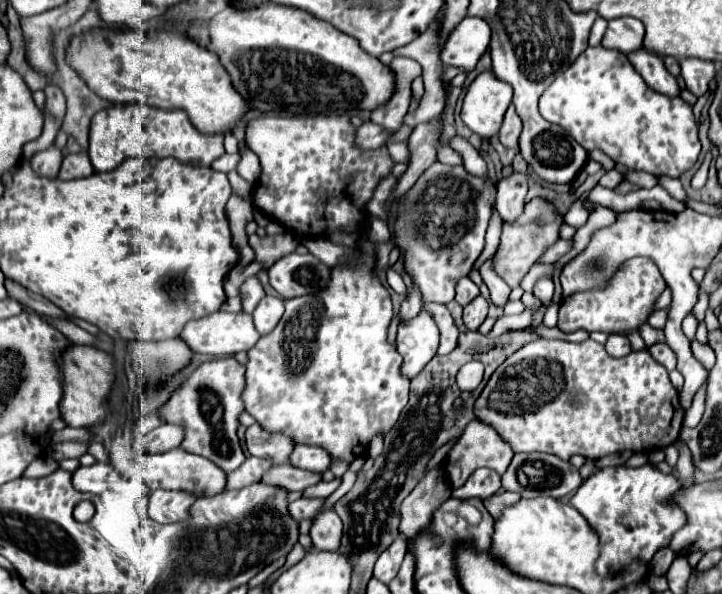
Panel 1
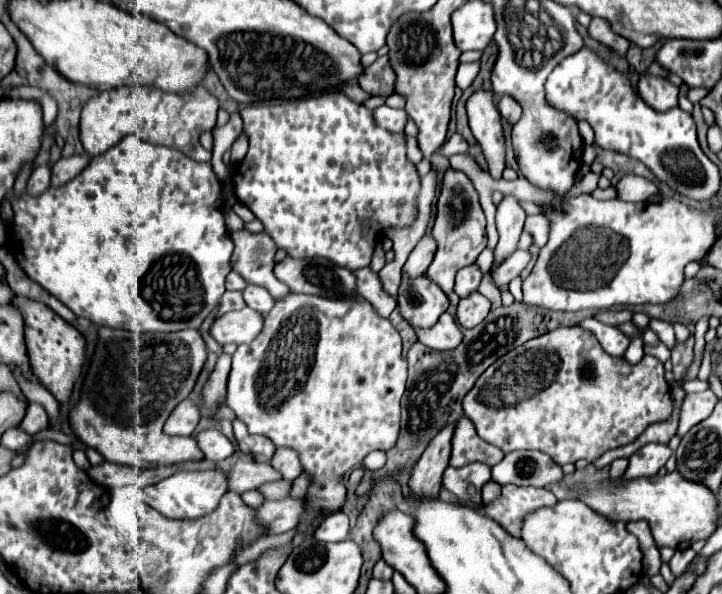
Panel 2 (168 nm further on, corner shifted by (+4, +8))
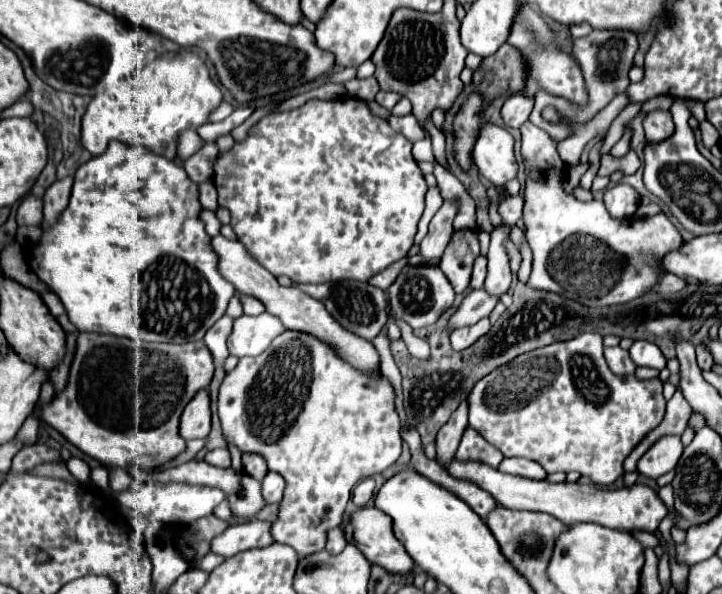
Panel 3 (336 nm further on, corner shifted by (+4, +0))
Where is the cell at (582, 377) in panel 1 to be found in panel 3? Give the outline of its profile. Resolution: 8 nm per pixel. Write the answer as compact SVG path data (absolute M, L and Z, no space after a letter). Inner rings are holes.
M581 333L579 337L571 339L571 341L557 341L557 343L551 343L547 347L541 347L541 349L535 349L535 351L529 351L525 355L519 355L515 357L513 361L497 367L495 371L491 371L489 375L485 375L471 391L469 395L469 425L479 431L491 445L495 445L505 457L525 457L525 459L531 459L531 461L537 461L547 473L569 473L569 471L577 471L585 477L589 477L595 485L611 485L615 483L625 471L623 471L623 461L625 457L633 451L633 447L651 431L655 429L663 415L665 415L665 399L663 399L663 385L659 379L649 379L649 381L639 381L635 375L613 375L605 363L605 357L603 357L603 339L597 335L597 333Z

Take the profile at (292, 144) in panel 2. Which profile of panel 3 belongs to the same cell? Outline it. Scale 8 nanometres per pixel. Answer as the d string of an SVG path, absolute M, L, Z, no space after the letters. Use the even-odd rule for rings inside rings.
M353 97L339 99L309 99L305 105L291 111L275 111L263 117L257 125L253 125L243 141L235 141L235 145L219 153L213 163L213 183L219 193L219 205L231 213L231 227L237 235L237 241L245 245L251 257L257 259L269 273L275 277L285 275L293 283L331 283L331 281L369 281L371 275L387 269L391 263L405 257L413 245L417 223L425 209L425 193L427 183L423 173L417 167L417 161L411 155L413 143L409 143L401 133L393 131L389 123L371 113L367 101Z

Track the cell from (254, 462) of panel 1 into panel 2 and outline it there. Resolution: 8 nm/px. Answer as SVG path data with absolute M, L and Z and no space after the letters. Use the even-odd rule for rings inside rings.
M221 469L177 471L171 477L155 485L149 485L145 489L145 503L169 519L197 519L213 513L213 509L217 509L219 505L219 499L227 491L229 491L229 481L225 481L225 473L221 473Z

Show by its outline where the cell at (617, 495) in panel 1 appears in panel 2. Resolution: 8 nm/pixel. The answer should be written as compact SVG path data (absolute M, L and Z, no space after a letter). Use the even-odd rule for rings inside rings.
M649 443L649 445L641 447L635 455L629 457L629 467L621 479L631 481L631 479L639 479L639 477L655 477L671 455L673 455L673 451L667 445Z

